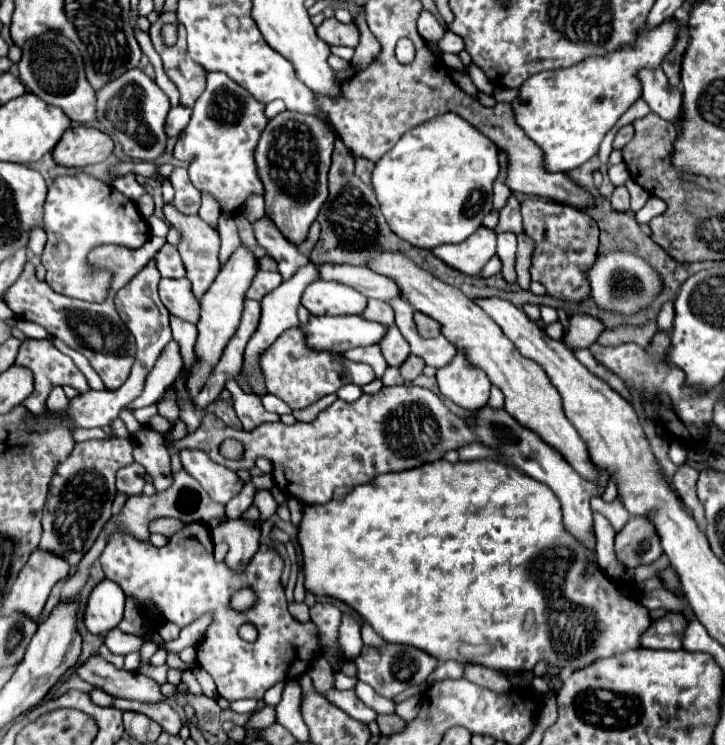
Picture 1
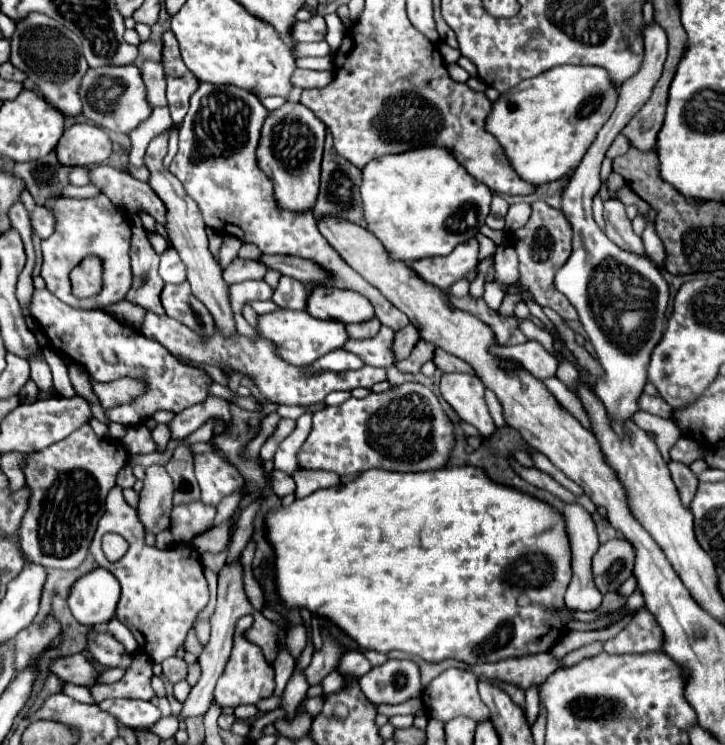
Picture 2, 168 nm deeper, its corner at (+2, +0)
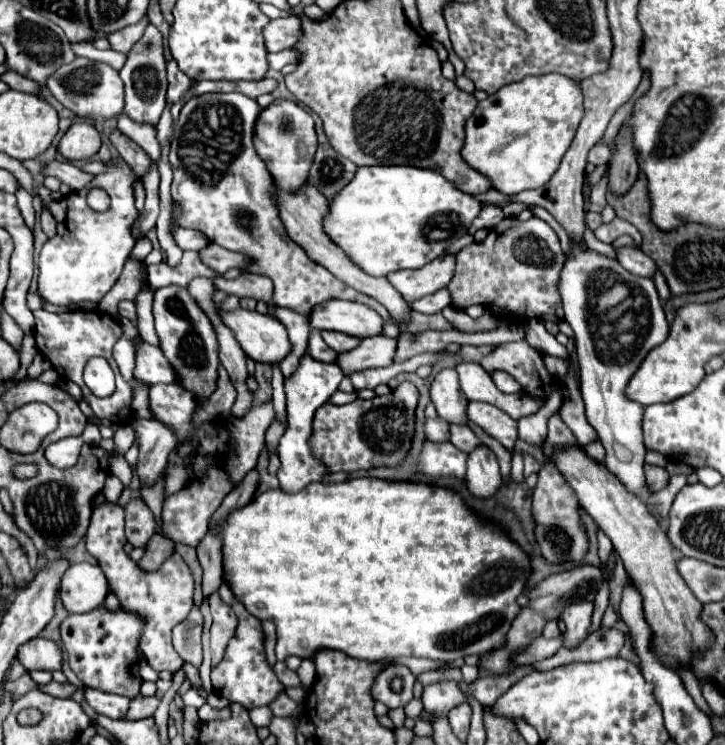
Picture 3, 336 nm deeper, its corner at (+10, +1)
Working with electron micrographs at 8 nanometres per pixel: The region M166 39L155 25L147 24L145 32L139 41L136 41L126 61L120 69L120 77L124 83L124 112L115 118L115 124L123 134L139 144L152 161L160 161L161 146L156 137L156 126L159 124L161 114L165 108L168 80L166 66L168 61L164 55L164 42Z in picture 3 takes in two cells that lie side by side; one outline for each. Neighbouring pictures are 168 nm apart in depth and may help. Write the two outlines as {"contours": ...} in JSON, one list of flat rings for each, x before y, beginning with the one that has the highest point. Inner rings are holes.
{"contours":[[[147,24,145,32,139,41,136,41,126,61,120,69,120,77,124,83,124,113,135,123,152,125,156,128,161,114,165,108,168,80,166,66,168,61,164,55,164,42,166,39,155,25]],[[124,112,116,116,115,124,123,134,139,144,145,153,149,154,152,161,160,161,162,151,156,137,156,128,152,125,135,123]]]}

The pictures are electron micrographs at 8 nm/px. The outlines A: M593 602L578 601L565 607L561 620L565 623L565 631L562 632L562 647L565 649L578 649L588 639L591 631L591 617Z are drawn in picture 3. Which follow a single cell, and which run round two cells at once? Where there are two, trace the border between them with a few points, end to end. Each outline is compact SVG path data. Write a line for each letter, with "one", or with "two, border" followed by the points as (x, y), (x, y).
A: one

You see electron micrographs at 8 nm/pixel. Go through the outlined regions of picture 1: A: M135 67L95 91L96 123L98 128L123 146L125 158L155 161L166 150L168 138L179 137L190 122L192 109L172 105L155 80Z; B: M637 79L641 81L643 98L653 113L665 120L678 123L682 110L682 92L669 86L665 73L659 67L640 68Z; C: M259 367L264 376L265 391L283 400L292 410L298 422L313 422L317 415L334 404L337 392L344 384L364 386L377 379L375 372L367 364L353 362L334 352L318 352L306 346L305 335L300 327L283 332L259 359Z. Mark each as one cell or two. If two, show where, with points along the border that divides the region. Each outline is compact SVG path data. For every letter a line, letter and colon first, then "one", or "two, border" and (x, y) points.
A: two, border (173, 106), (167, 112), (164, 122), (163, 129), (167, 139)
B: one
C: two, border (336, 393), (323, 395), (311, 405), (292, 411)

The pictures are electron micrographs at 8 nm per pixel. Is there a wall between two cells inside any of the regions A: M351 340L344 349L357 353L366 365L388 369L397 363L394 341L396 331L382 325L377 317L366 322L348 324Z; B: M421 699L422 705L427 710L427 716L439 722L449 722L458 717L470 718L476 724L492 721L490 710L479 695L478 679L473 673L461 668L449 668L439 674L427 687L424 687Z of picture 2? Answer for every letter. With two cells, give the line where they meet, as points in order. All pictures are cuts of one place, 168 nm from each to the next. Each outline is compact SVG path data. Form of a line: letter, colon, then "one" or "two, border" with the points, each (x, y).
A: two, border (382, 325), (378, 332), (371, 337), (351, 339)
B: one

